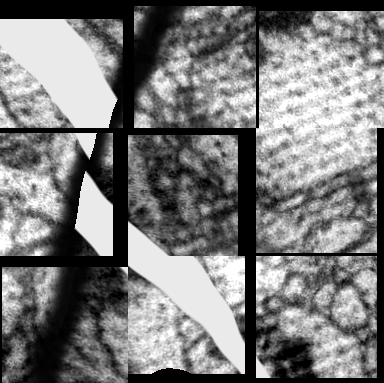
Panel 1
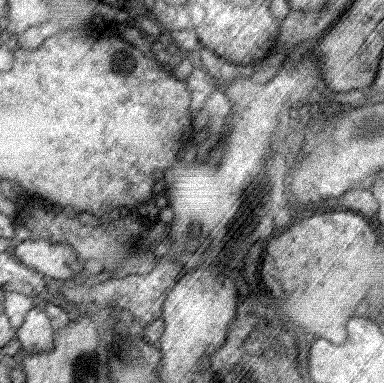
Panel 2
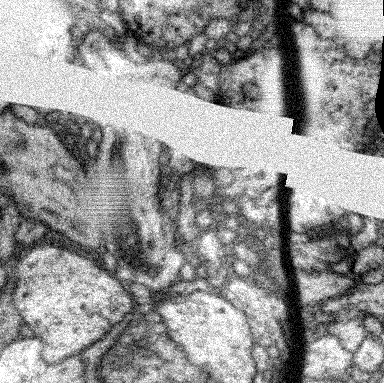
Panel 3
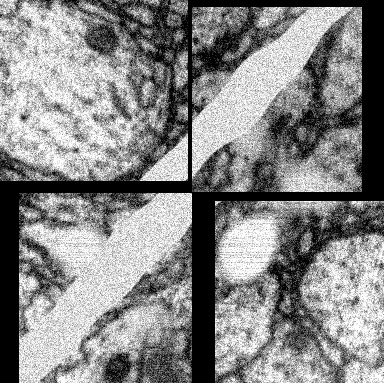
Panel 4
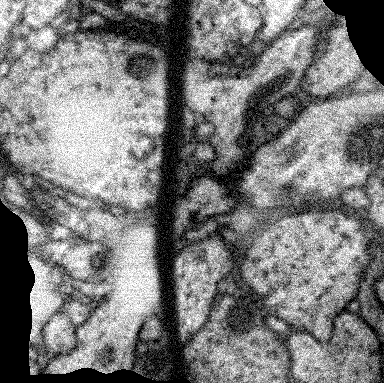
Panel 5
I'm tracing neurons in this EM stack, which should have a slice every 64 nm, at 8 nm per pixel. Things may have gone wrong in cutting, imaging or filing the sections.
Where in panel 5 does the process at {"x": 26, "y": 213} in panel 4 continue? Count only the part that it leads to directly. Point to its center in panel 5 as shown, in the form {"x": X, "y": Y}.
{"x": 58, "y": 232}

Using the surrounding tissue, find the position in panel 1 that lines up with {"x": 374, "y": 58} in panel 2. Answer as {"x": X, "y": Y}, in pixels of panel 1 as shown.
{"x": 8, "y": 98}

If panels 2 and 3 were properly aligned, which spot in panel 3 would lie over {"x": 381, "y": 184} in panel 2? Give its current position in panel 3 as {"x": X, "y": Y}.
{"x": 11, "y": 212}

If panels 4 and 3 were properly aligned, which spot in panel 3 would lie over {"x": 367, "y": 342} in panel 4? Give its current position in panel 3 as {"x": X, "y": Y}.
{"x": 57, "y": 340}

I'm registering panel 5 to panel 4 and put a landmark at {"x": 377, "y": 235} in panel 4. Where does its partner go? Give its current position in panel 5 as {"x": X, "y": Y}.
{"x": 334, "y": 214}

